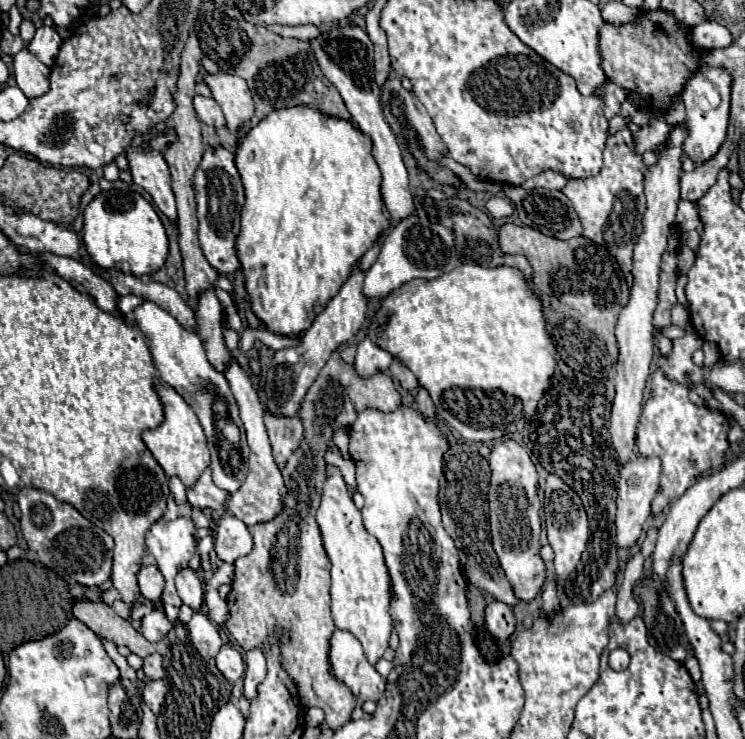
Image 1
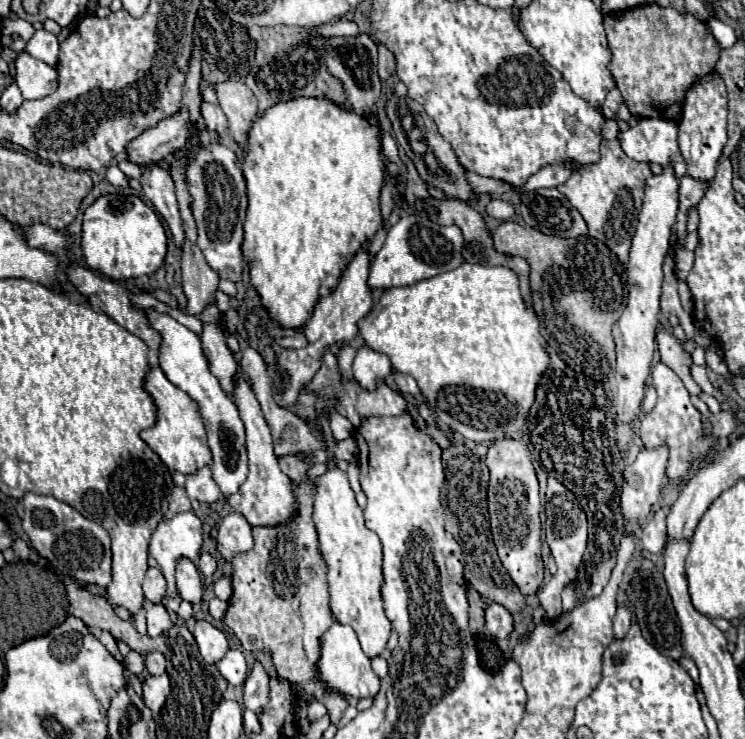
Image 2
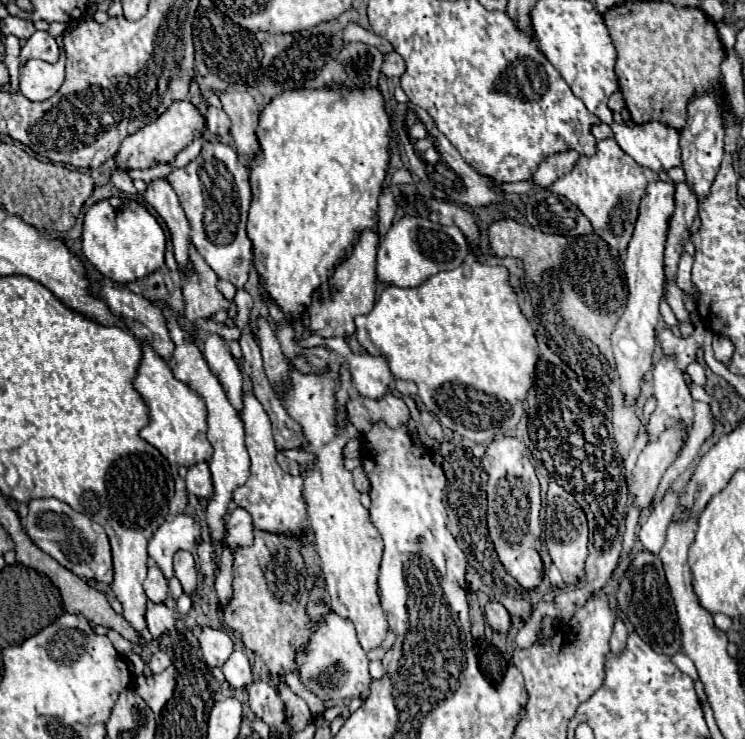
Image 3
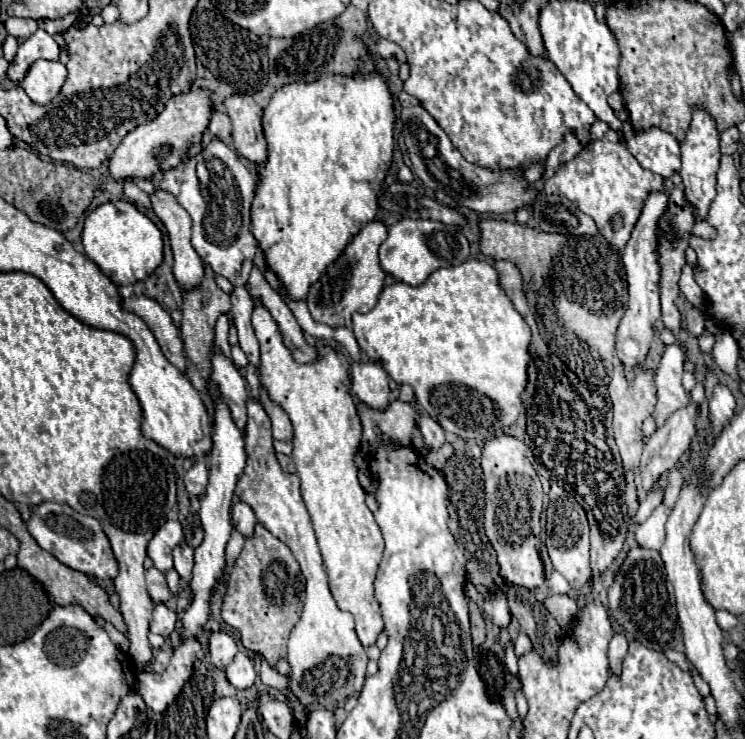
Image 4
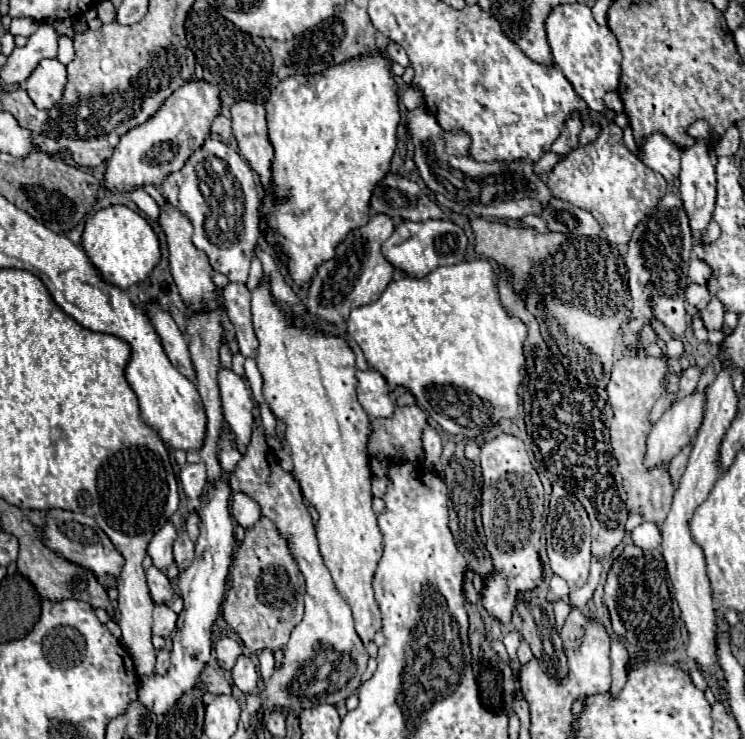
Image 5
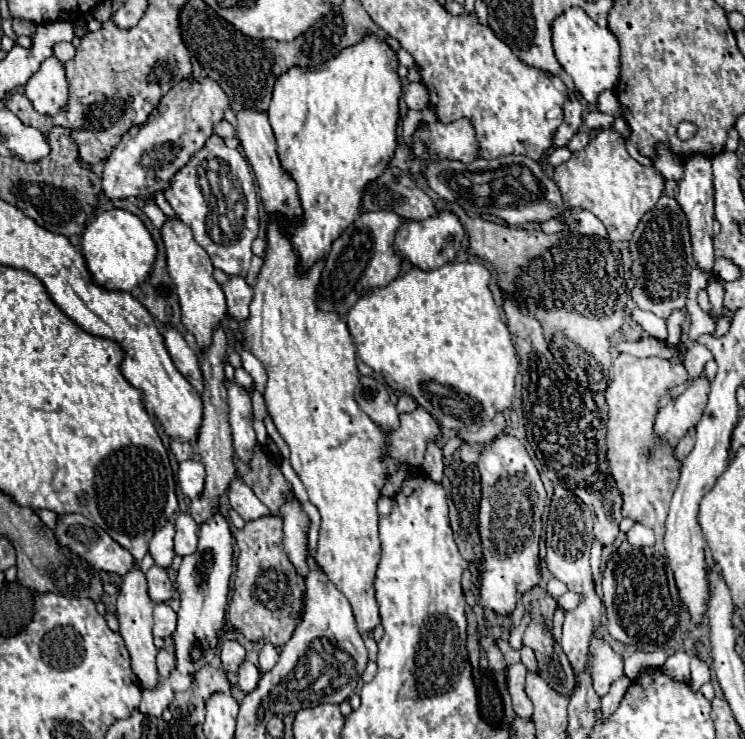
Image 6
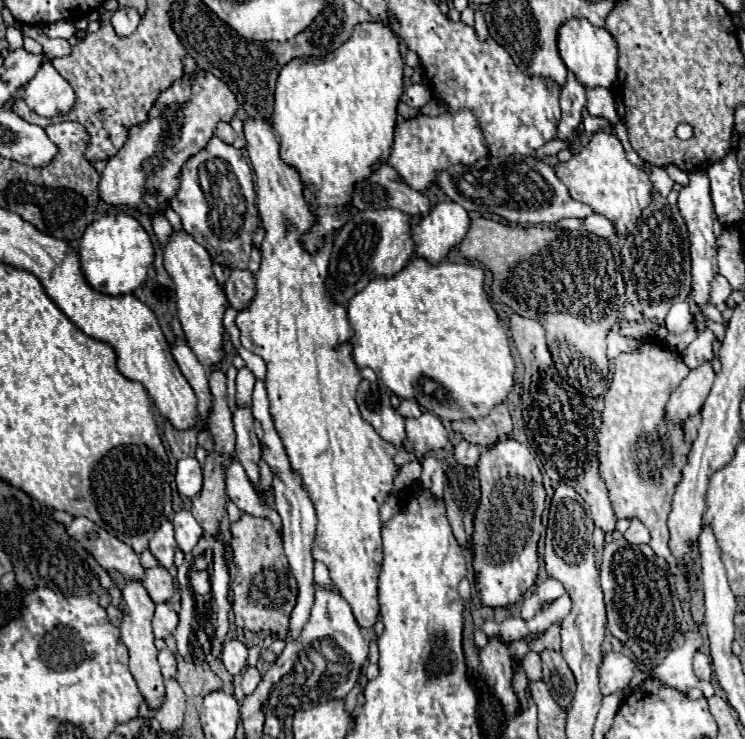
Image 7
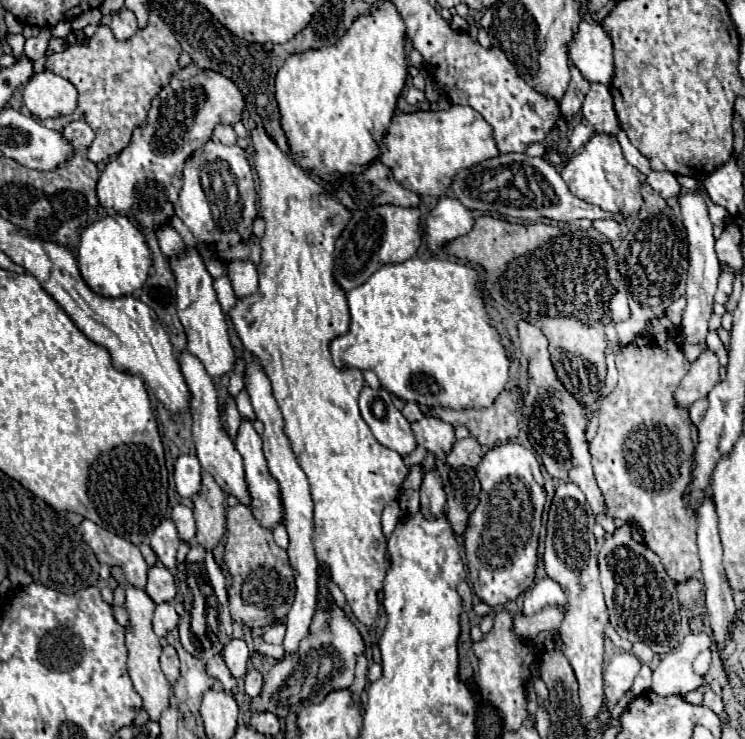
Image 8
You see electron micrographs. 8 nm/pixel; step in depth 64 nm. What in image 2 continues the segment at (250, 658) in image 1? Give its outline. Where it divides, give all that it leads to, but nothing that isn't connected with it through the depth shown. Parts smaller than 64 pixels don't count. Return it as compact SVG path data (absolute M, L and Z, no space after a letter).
M258 662L252 666L252 672L244 682L244 706L256 714L268 706L268 674Z

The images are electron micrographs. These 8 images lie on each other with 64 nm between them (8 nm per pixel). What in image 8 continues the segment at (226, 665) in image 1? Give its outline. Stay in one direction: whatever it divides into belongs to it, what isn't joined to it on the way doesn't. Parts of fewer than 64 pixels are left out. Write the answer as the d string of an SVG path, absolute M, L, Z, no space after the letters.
M248 670L248 674L246 674L246 678L244 678L244 688L246 688L246 694L250 696L250 698L256 698L258 694L260 694L260 690L262 690L262 674L258 672L258 670Z

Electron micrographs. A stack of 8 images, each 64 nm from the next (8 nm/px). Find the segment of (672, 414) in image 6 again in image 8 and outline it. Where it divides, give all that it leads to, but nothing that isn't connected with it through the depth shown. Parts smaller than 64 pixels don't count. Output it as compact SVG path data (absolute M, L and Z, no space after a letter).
M706 348L690 366L690 372L686 374L686 378L682 380L680 388L676 390L676 402L682 406L692 406L692 402L696 402L698 398L706 396L712 386L716 386L716 382L720 372L720 362L718 356Z

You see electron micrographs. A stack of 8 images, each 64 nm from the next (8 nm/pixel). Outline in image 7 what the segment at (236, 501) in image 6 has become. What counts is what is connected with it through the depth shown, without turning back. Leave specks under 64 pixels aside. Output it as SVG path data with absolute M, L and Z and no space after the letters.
M232 458L232 462L228 462L228 466L224 466L224 472L226 472L226 494L228 494L228 498L234 500L242 512L272 520L272 524L282 532L280 516L276 514L276 510L266 506L262 502L262 498L256 494L256 490L250 484L240 460Z

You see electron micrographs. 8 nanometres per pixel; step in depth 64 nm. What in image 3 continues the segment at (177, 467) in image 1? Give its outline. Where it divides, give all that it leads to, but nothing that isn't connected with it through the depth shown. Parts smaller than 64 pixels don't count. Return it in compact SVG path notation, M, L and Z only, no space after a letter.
M140 340L140 346L142 346L142 362L134 378L134 388L144 398L150 414L150 422L140 430L140 436L152 446L156 446L172 464L194 466L198 462L208 462L212 458L212 446L206 438L208 424L206 424L204 400L186 382L174 378L168 362L160 358L150 348L148 342Z

